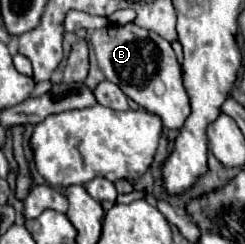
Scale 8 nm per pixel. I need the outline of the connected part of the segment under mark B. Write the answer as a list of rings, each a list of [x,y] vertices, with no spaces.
[[[127,23],[127,25],[107,25],[103,29],[95,29],[91,35],[91,43],[95,47],[97,65],[107,81],[121,87],[121,91],[129,99],[145,107],[149,113],[159,115],[167,129],[183,127],[185,119],[191,113],[191,105],[183,89],[181,65],[169,41],[165,41],[161,35],[153,31],[137,27],[135,23]]]

